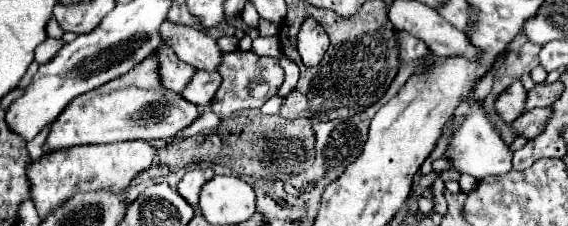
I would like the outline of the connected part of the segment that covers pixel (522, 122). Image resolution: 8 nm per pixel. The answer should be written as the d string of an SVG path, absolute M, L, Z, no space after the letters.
M539 107L523 113L523 117L519 117L513 123L513 127L519 131L519 135L525 135L527 139L531 139L543 131L543 121L547 121L547 117L551 117L551 107Z

